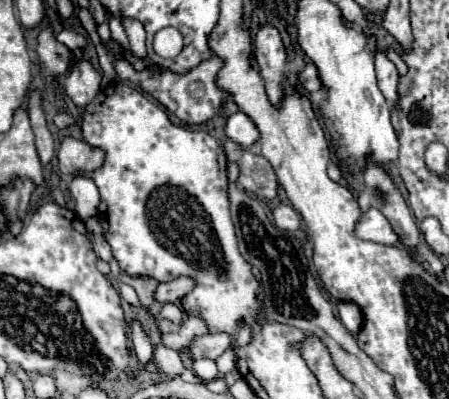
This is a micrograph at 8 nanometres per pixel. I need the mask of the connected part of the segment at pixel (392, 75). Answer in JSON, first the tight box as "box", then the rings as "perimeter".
{"box":[376,51,398,101],"perimeter":[[[386,51],[376,53],[376,75],[378,75],[378,87],[382,89],[384,97],[388,101],[398,101],[398,69],[392,61],[388,61]]]}

